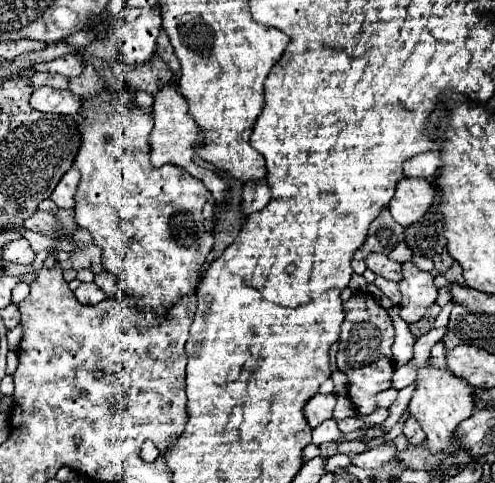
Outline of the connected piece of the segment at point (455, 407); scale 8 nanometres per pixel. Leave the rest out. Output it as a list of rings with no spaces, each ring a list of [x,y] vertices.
[[[425,363],[421,367],[417,367],[417,379],[415,379],[415,391],[413,397],[409,401],[409,415],[415,417],[421,425],[421,429],[427,435],[427,443],[429,449],[433,451],[445,451],[449,453],[449,461],[445,461],[445,465],[441,467],[449,467],[449,465],[465,465],[471,461],[471,457],[467,453],[455,453],[455,445],[451,443],[451,433],[453,429],[467,417],[471,417],[473,413],[473,389],[467,385],[465,379],[453,375],[451,371],[443,371],[439,367],[435,367],[433,363]]]

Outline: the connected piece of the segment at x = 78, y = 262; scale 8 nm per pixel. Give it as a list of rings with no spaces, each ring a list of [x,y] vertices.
[[[89,245],[89,247],[79,247],[75,253],[71,253],[71,261],[73,261],[73,269],[91,269],[95,275],[103,273],[103,263],[101,263],[101,251],[97,249],[97,245]]]

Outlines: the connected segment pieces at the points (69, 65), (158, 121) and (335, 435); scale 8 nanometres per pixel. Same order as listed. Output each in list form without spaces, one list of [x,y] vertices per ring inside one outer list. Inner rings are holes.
[[[65,55],[65,57],[59,57],[59,59],[53,59],[49,63],[41,63],[41,65],[35,65],[33,69],[35,71],[51,71],[51,73],[61,73],[65,77],[77,77],[83,73],[83,59],[79,55]]]
[[[165,85],[163,91],[159,91],[155,95],[153,119],[155,119],[155,127],[153,127],[153,133],[151,133],[151,163],[155,167],[161,167],[165,163],[173,163],[173,165],[185,169],[187,173],[197,177],[213,193],[215,201],[223,203],[225,193],[227,193],[227,183],[219,175],[215,175],[213,171],[207,171],[193,161],[195,155],[197,155],[197,149],[203,145],[203,131],[199,129],[199,125],[189,115],[189,109],[187,109],[183,95],[173,85]]]
[[[327,419],[327,421],[323,421],[319,427],[313,429],[313,443],[321,445],[321,443],[325,443],[325,441],[335,441],[335,439],[339,439],[341,435],[343,435],[343,433],[339,431],[337,423],[335,423],[333,419]]]

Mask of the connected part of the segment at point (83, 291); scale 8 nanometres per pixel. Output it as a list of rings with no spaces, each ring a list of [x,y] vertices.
[[[91,281],[91,283],[81,283],[75,291],[75,297],[85,303],[85,305],[93,305],[105,299],[105,293],[101,293],[101,289]]]

